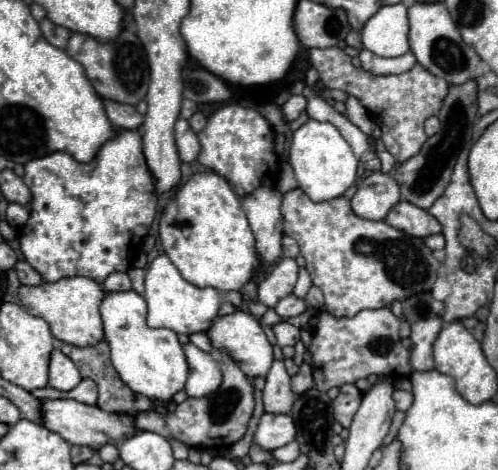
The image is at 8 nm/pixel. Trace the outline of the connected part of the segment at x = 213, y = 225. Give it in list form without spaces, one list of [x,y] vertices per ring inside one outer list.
[[[198,173],[178,189],[176,197],[172,199],[172,203],[166,205],[162,213],[160,241],[182,277],[196,287],[234,291],[244,287],[244,283],[248,283],[248,279],[252,279],[252,275],[256,273],[256,267],[260,267],[260,259],[256,259],[256,239],[252,239],[252,231],[242,211],[240,199],[236,197],[228,181],[216,173]]]

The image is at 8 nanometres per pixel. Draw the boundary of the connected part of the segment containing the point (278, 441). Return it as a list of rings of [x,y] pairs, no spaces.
[[[272,413],[262,415],[254,435],[254,443],[258,443],[262,449],[268,449],[268,451],[284,447],[294,439],[296,439],[296,427],[292,423],[292,417],[272,415]]]

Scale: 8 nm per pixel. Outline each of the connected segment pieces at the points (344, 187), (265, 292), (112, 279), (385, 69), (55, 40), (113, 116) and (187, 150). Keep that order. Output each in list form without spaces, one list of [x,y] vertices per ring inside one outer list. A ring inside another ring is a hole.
[[[308,119],[294,135],[290,145],[290,165],[294,169],[298,187],[316,203],[332,201],[344,195],[356,181],[358,159],[352,153],[346,139],[332,123],[320,123]]]
[[[282,257],[276,269],[260,283],[258,301],[266,307],[276,307],[276,303],[292,295],[298,281],[298,263],[294,259]]]
[[[112,273],[108,275],[108,279],[102,283],[104,289],[108,293],[116,293],[116,291],[130,291],[132,289],[132,283],[128,279],[126,273]]]
[[[362,49],[360,61],[362,61],[362,67],[366,71],[370,71],[372,75],[396,75],[396,73],[404,73],[416,65],[416,57],[412,55],[412,51],[408,51],[406,55],[394,57],[394,59],[386,59],[386,57],[374,55],[368,49]]]
[[[42,19],[40,21],[40,29],[42,29],[42,35],[46,37],[48,43],[52,43],[54,47],[66,49],[66,43],[70,39],[70,31],[66,27],[58,27],[50,19]]]
[[[104,101],[104,107],[106,107],[106,115],[114,127],[134,131],[134,129],[140,129],[140,125],[144,123],[144,117],[132,105],[122,105],[116,101]]]
[[[178,119],[176,121],[176,147],[180,153],[180,161],[182,163],[192,163],[196,161],[196,155],[200,153],[200,141],[196,137],[196,133],[190,129],[186,119]]]

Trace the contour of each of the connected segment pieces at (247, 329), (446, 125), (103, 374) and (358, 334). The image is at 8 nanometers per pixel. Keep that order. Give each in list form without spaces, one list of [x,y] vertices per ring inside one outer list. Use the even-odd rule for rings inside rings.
[[[232,313],[226,317],[216,317],[212,327],[208,329],[208,335],[212,339],[214,349],[226,347],[230,351],[230,355],[234,357],[234,361],[238,363],[238,367],[246,373],[246,377],[256,379],[256,377],[266,377],[272,361],[274,361],[274,353],[272,353],[272,345],[266,337],[266,333],[262,331],[260,323],[250,315],[250,313]]]
[[[468,81],[464,85],[450,85],[450,91],[448,91],[444,105],[440,109],[440,115],[438,115],[440,123],[442,123],[440,131],[424,143],[422,151],[416,157],[400,163],[392,171],[392,177],[400,185],[402,199],[410,201],[412,205],[416,205],[420,209],[428,209],[444,193],[444,189],[450,181],[456,157],[462,151],[464,141],[470,141],[470,137],[472,137],[472,125],[476,123],[476,109],[478,109],[476,81]]]
[[[100,341],[98,345],[94,347],[86,347],[86,349],[78,349],[74,345],[60,345],[60,351],[64,355],[68,355],[80,369],[80,375],[86,379],[94,379],[94,383],[98,385],[98,407],[104,409],[104,411],[114,411],[114,413],[128,413],[128,415],[140,415],[140,413],[148,413],[148,411],[156,411],[160,415],[166,415],[168,409],[166,405],[154,405],[148,397],[144,395],[138,395],[134,393],[126,383],[122,383],[122,379],[118,377],[116,369],[112,367],[112,361],[110,361],[110,349],[108,349],[108,343],[106,341]]]
[[[388,307],[374,311],[366,309],[360,311],[356,317],[342,319],[320,311],[310,345],[314,387],[320,391],[328,391],[344,383],[356,383],[358,379],[368,375],[410,375],[410,351],[402,347],[398,327],[400,321]]]

